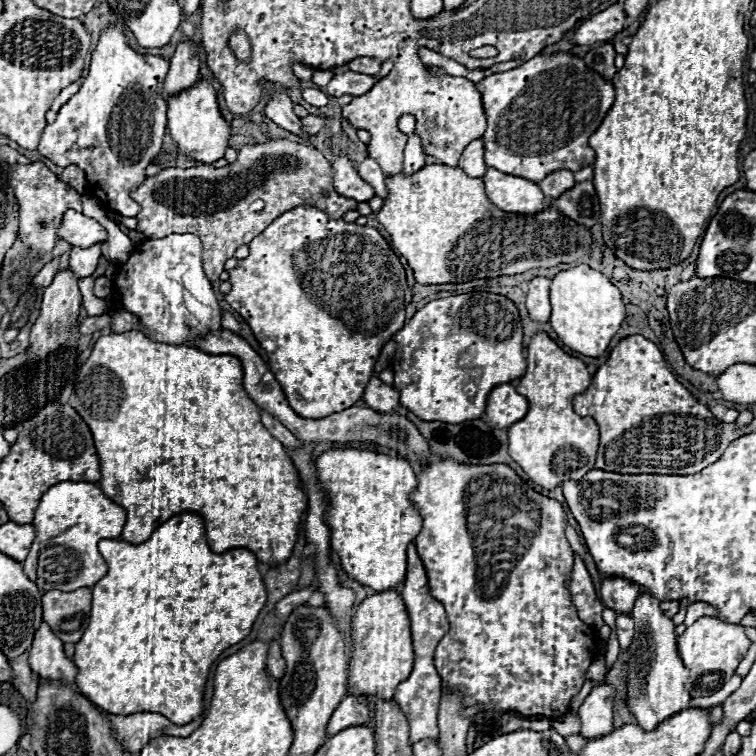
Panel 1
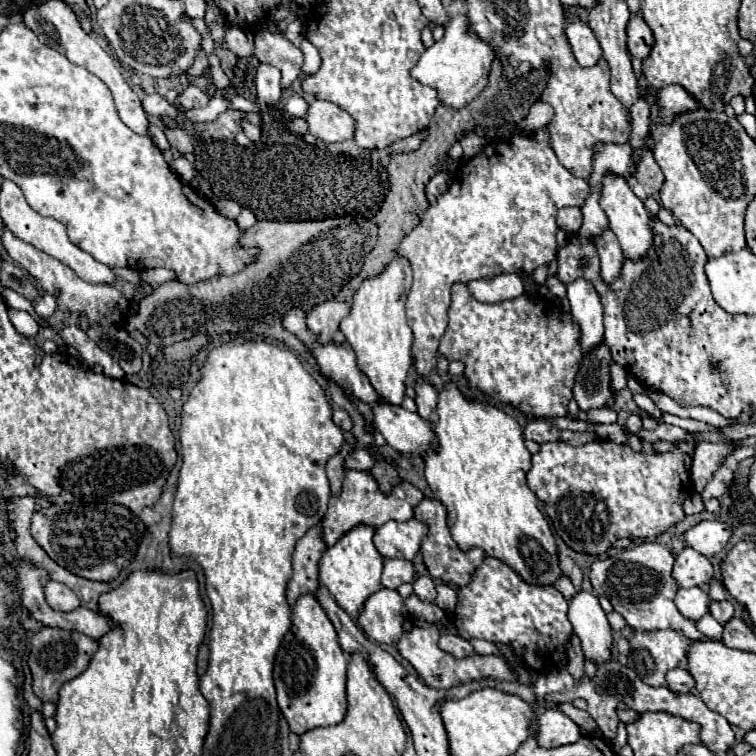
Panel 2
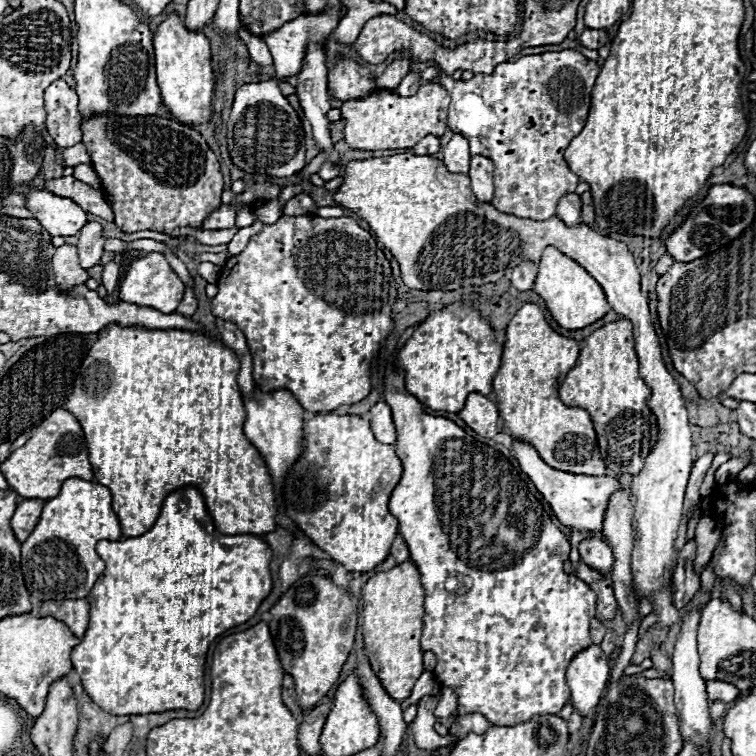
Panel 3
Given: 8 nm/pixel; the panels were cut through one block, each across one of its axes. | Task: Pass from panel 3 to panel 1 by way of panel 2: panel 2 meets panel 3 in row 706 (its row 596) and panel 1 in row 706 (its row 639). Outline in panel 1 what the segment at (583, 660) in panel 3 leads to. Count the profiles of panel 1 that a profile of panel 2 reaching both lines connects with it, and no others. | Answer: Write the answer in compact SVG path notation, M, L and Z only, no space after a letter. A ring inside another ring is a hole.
M610 684L594 686L592 692L578 708L584 738L600 738L614 730L612 726L612 702L616 688Z

